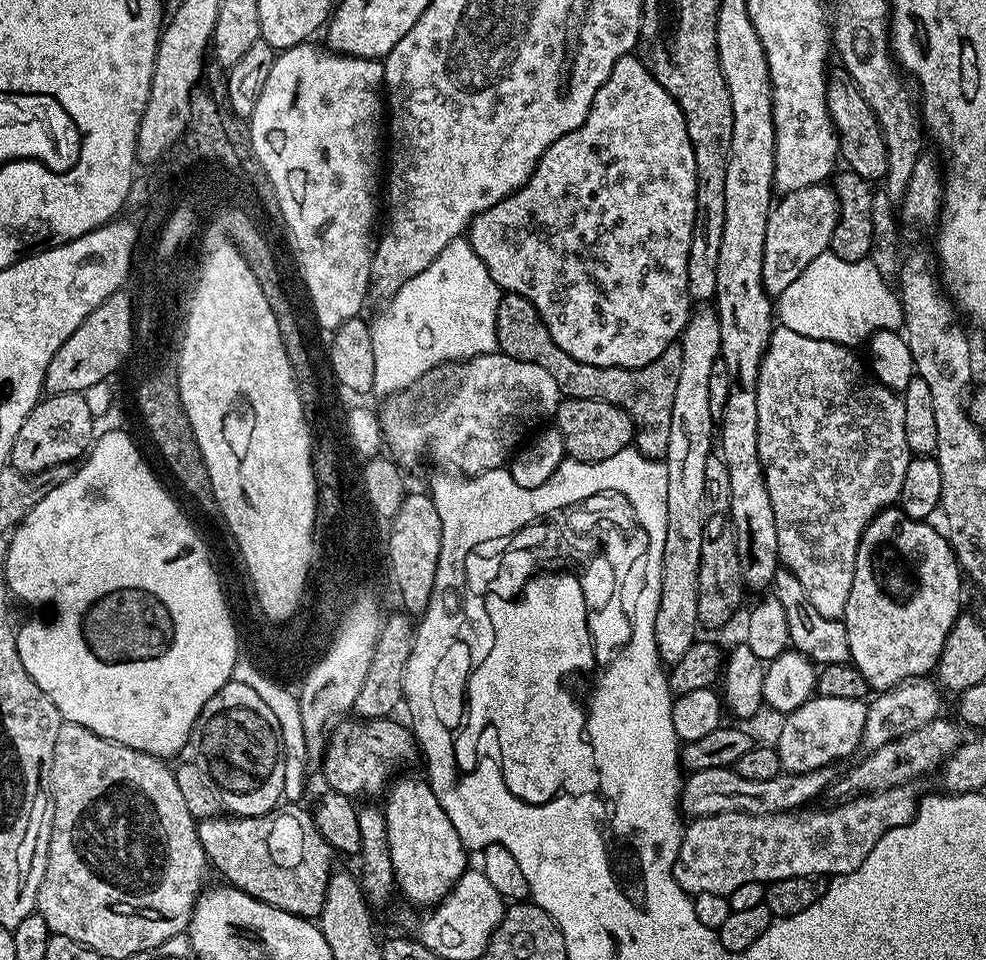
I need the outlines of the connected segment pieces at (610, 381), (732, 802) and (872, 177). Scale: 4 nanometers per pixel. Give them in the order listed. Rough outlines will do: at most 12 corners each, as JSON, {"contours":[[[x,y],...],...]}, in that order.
{"contours":[[[504,292],[496,347],[542,366],[564,398],[630,414],[663,461],[682,346],[641,368],[570,358],[529,300]],[[831,767],[750,782],[732,768],[693,772],[680,811],[765,816],[819,801]],[[839,66],[826,102],[839,159],[883,181],[886,142],[874,110]]]}

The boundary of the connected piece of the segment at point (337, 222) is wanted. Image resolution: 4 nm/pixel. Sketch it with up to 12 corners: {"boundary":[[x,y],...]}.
{"boundary":[[283,49],[250,121],[321,329],[368,300],[384,66]]}

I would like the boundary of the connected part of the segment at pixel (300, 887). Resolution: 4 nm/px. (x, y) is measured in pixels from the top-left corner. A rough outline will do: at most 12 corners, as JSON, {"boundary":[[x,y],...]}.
{"boundary":[[313,813],[197,823],[209,865],[278,910],[316,918],[334,850]]}

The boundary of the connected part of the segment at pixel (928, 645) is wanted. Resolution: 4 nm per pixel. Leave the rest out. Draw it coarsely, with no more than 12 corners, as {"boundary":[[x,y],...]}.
{"boundary":[[883,508],[843,614],[877,693],[924,678],[961,615],[947,535]]}

